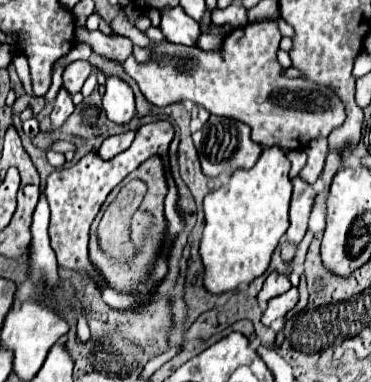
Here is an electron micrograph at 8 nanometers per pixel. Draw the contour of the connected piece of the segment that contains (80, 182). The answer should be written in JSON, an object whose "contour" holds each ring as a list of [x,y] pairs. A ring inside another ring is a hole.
{"contour":[[[154,121],[154,123],[142,125],[136,131],[134,143],[112,161],[102,161],[98,153],[88,153],[76,165],[62,167],[48,177],[46,195],[48,195],[50,213],[52,213],[50,245],[58,255],[58,263],[64,269],[86,271],[94,280],[98,280],[98,275],[88,259],[88,239],[90,239],[90,225],[94,217],[98,215],[108,193],[122,181],[122,177],[132,173],[140,163],[144,163],[154,155],[158,155],[164,165],[168,163],[168,145],[172,137],[174,137],[174,127],[168,121]]]}

